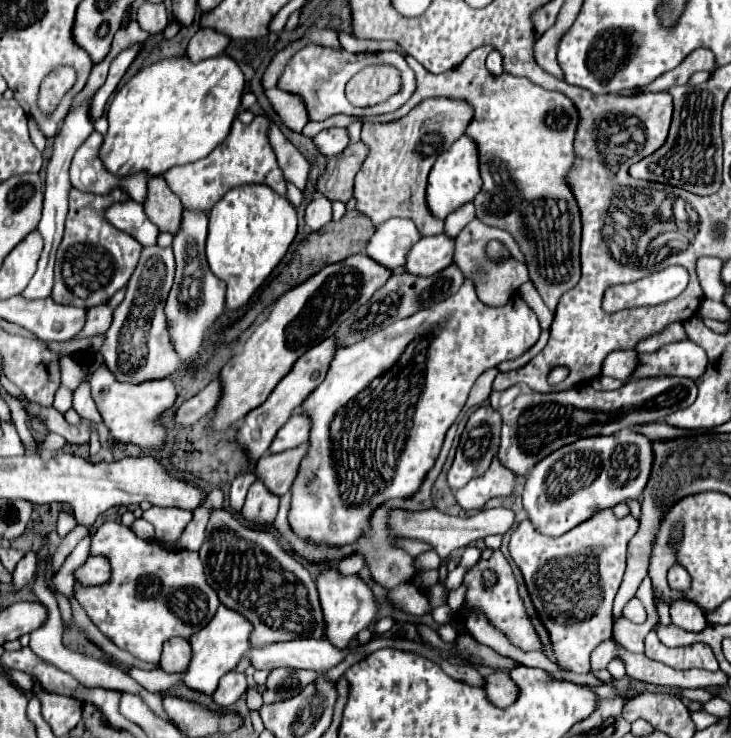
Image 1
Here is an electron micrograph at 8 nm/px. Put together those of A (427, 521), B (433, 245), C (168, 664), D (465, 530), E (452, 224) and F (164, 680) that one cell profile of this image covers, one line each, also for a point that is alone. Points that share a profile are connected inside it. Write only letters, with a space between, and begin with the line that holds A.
A D
B
C
E
F

